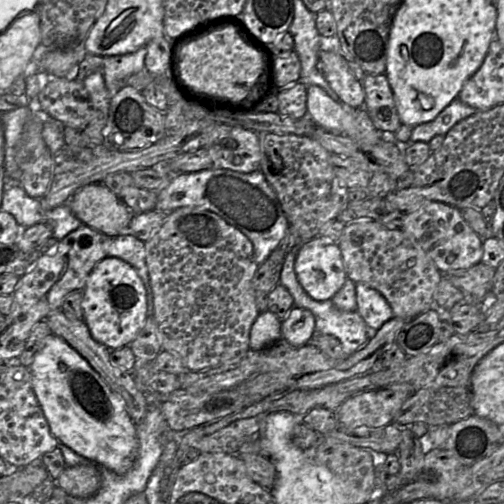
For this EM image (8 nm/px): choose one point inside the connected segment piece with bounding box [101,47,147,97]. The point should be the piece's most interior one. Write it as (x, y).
(117, 69)

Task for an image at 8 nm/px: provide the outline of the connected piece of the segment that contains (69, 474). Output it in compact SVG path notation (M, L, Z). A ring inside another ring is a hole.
M91 465L66 467L55 480L57 487L76 498L89 498L101 486L101 474Z

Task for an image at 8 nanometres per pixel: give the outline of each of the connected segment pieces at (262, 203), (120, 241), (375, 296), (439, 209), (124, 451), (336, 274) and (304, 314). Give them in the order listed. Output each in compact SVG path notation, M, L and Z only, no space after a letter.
M212 168L190 173L178 173L170 184L158 191L155 210L170 213L182 207L199 207L212 211L236 227L252 242L254 261L264 263L285 237L289 222L276 192L261 170L241 173L224 168Z
M123 233L110 238L107 257L119 258L129 263L136 270L144 286L150 287L144 242L130 233Z
M355 283L357 312L369 328L379 330L387 321L394 318L387 300L376 289L364 284Z
M427 200L417 210L405 214L400 230L425 251L443 274L467 270L482 261L483 238L465 221L458 208L443 202Z
M51 334L35 354L29 368L34 394L41 406L52 435L77 454L96 461L117 474L125 474L133 465L138 449L137 425L129 415L123 399L100 374L64 339Z
M319 236L301 243L294 270L302 288L316 301L333 298L348 279L338 243Z
M294 306L281 322L281 341L294 347L301 347L312 341L315 331L315 317L305 308Z

